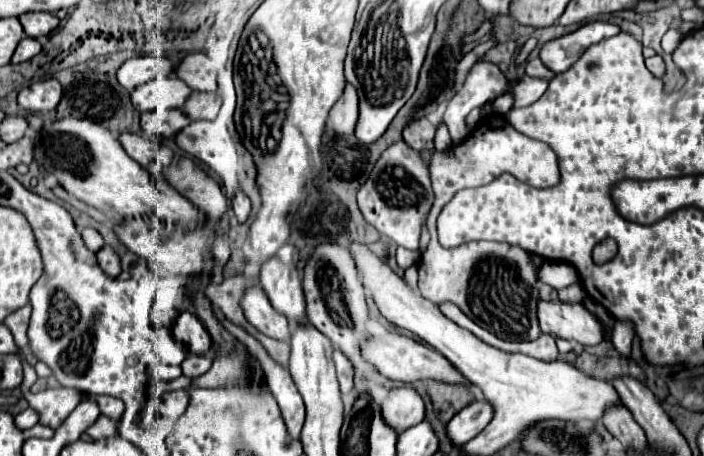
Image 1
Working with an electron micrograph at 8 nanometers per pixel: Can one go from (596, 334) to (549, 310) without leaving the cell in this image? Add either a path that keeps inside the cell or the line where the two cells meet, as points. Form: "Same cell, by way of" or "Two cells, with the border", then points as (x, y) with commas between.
Same cell, by way of (555, 318)

